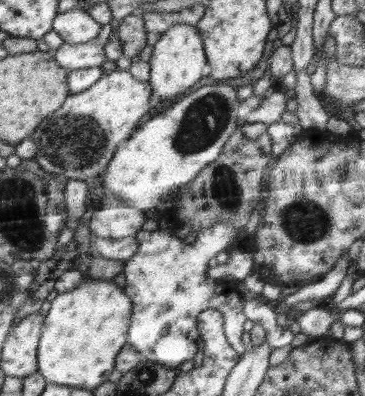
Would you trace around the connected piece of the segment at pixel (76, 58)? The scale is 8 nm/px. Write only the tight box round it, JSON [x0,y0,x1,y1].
[53,41,106,71]

